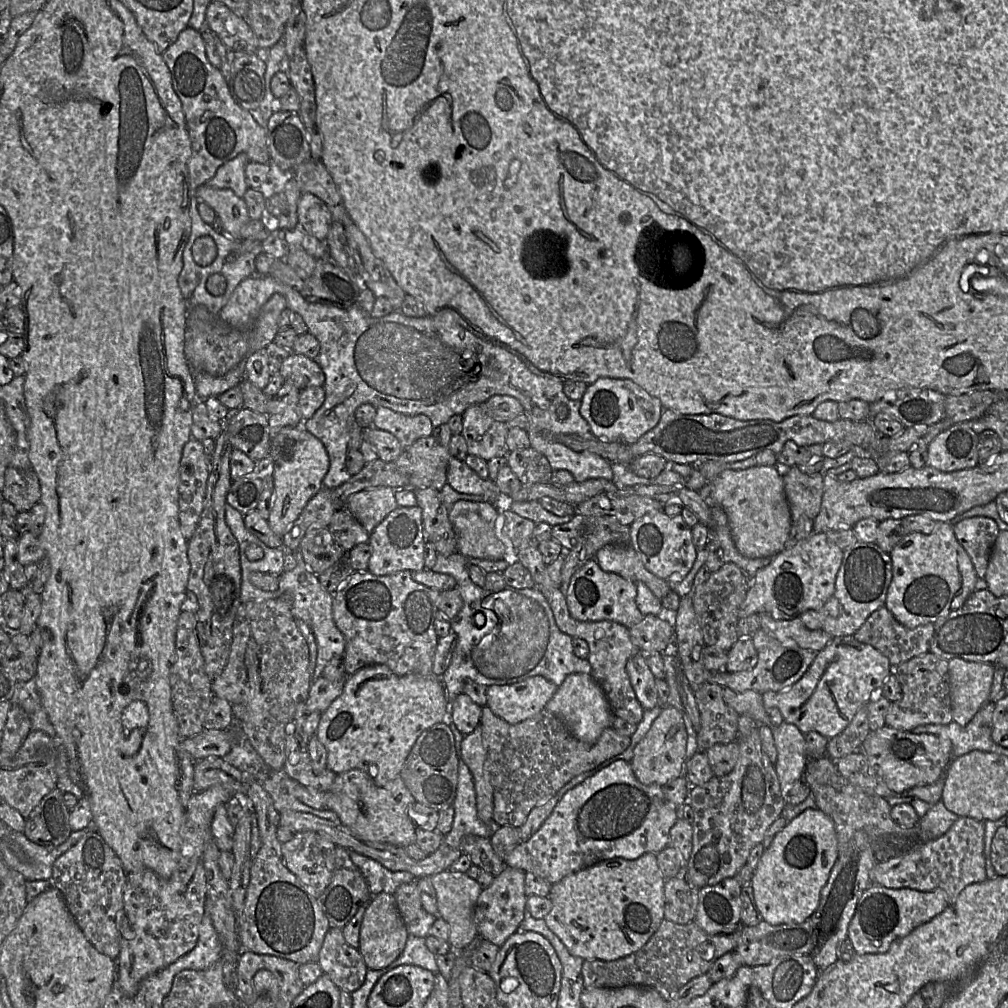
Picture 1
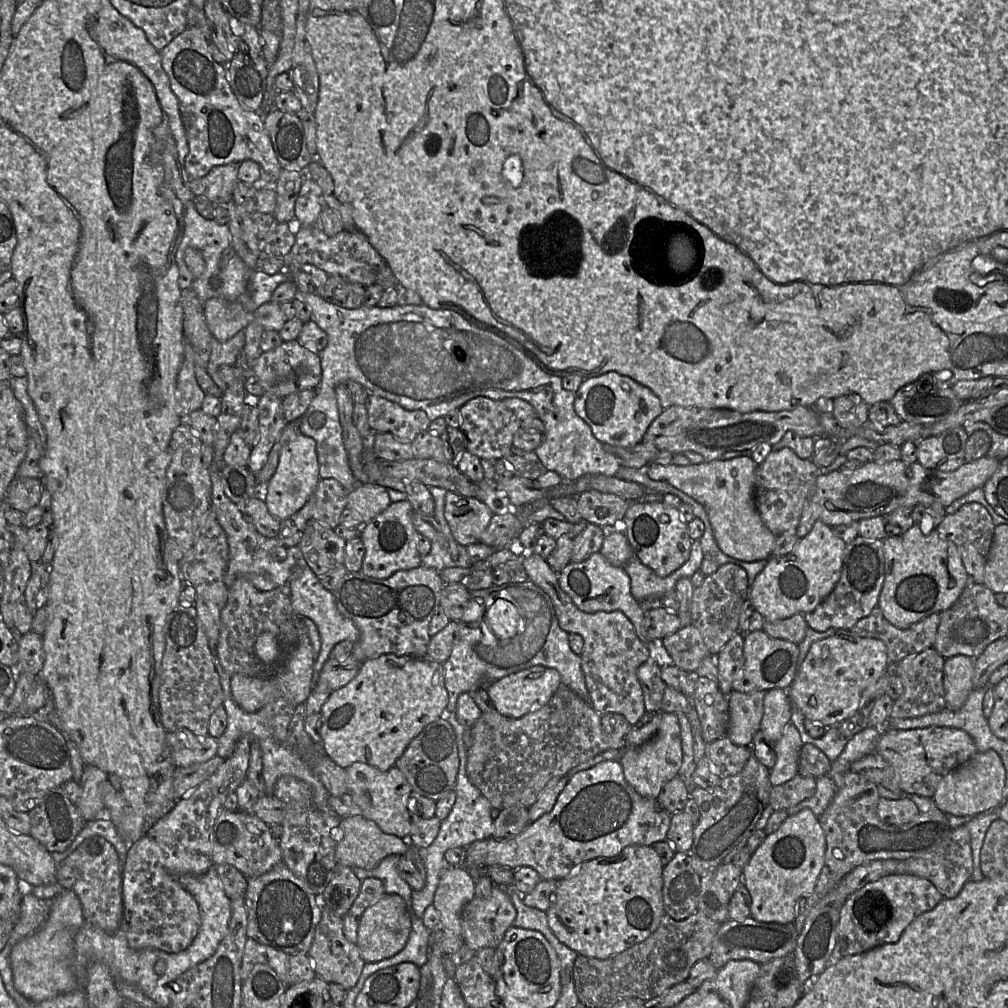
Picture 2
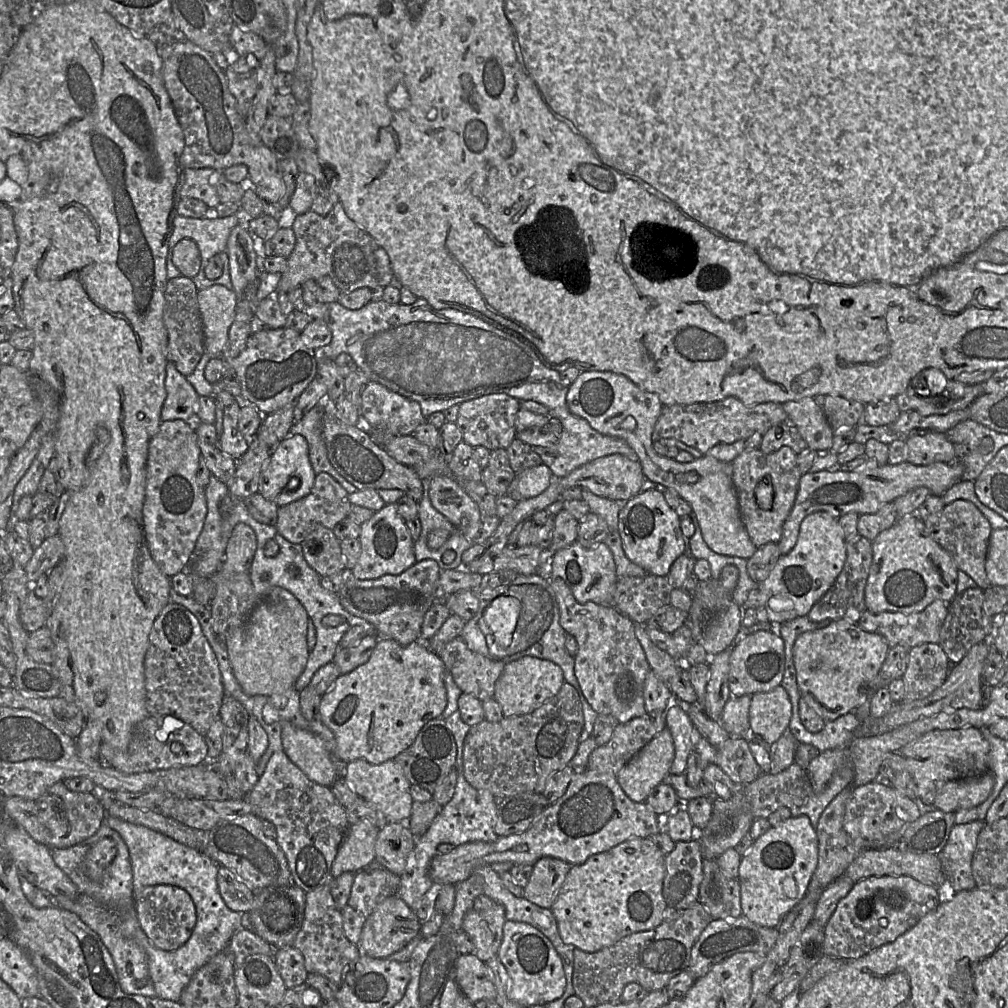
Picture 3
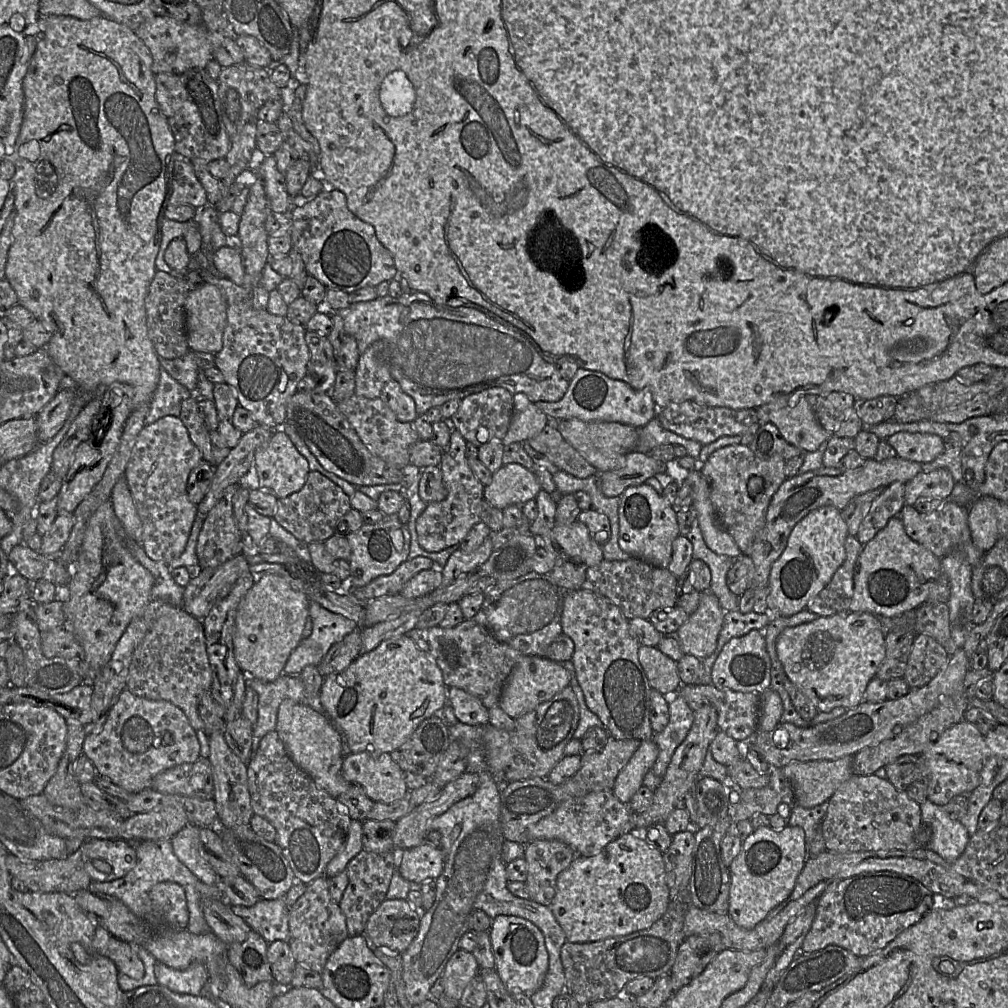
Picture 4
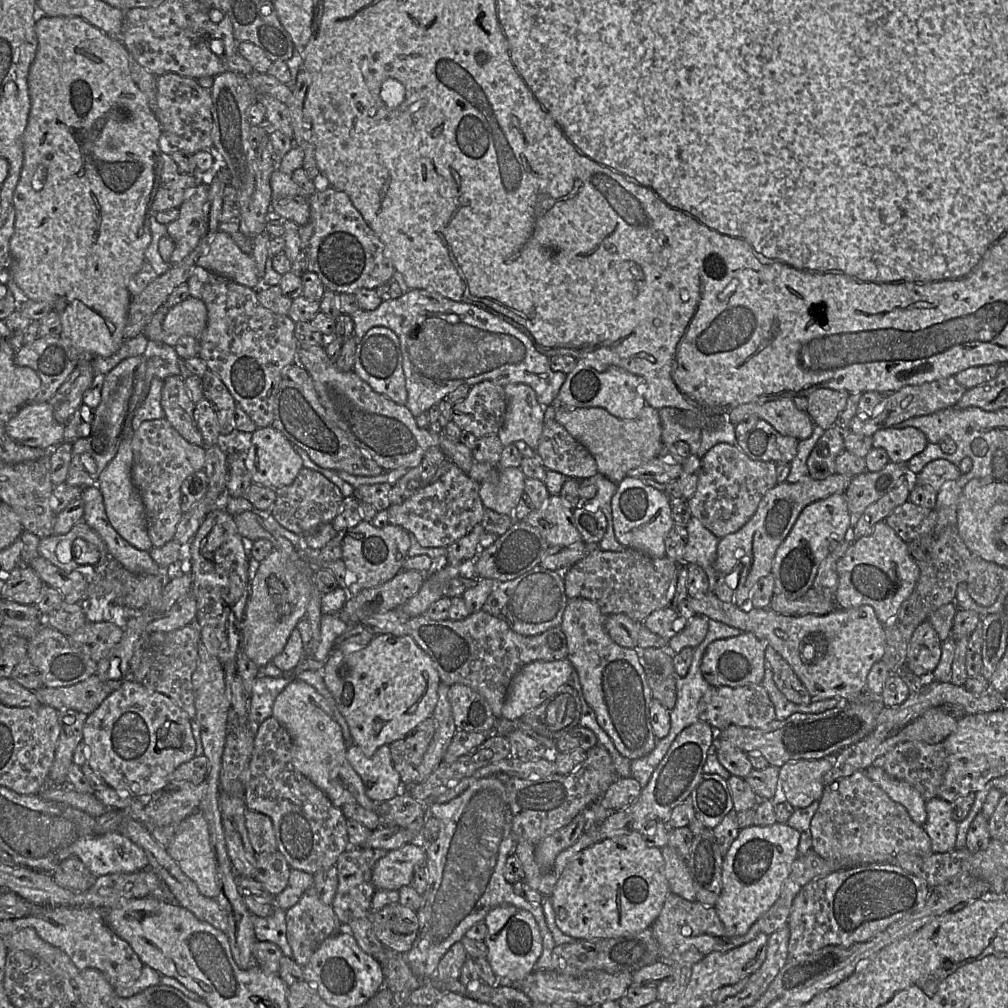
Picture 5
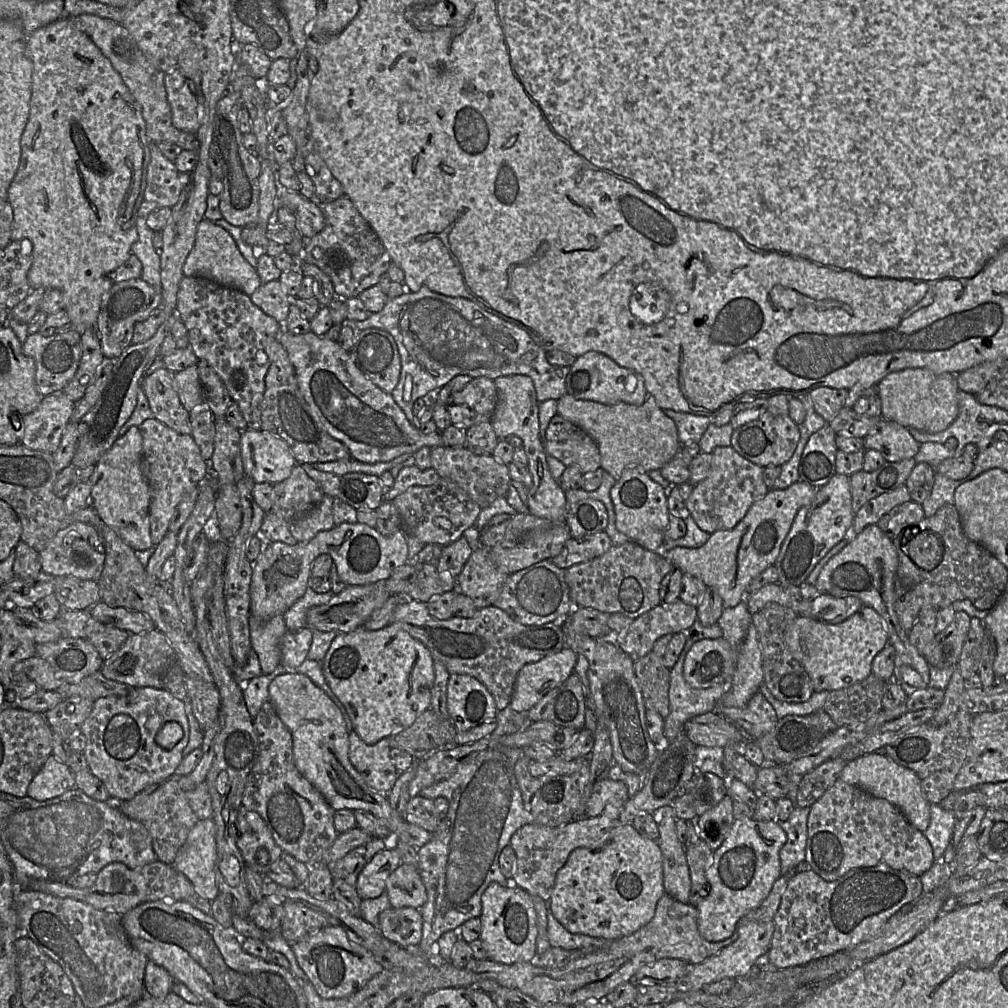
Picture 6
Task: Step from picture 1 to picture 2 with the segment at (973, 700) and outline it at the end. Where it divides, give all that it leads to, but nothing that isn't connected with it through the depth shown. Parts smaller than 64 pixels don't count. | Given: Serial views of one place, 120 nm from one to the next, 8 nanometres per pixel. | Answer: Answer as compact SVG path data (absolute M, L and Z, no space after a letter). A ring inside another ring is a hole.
M956 655L945 659L943 686L947 708L954 711L959 710L974 689L974 660L964 655Z

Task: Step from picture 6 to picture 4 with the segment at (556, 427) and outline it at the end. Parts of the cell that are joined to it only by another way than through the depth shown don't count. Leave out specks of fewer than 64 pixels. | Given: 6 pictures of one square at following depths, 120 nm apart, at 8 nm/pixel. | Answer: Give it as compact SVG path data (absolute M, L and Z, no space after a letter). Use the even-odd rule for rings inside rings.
M546 425L539 434L527 442L534 450L543 454L559 470L576 478L585 479L598 474L596 468L588 463L567 442L557 429L549 425Z

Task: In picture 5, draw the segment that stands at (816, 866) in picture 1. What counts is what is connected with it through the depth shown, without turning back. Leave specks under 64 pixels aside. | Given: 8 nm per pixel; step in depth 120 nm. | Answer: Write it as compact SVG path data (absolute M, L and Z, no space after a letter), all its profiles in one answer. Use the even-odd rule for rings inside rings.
M787 824L750 826L739 831L723 859L722 888L714 906L729 937L745 935L779 897L792 863L798 857L800 833Z

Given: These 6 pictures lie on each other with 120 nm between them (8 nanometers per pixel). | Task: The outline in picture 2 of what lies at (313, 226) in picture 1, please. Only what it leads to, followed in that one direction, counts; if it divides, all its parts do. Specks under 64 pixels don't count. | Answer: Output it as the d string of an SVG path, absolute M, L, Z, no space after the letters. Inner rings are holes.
M304 176L298 198L295 201L295 217L302 226L316 225L321 211L328 207L318 184Z

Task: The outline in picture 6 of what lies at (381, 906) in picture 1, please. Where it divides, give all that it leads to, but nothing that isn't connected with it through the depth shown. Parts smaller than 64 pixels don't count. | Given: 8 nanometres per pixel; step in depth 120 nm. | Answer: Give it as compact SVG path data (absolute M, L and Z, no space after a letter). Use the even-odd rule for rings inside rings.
M390 908L381 913L378 925L382 934L401 946L417 946L422 940L423 918L420 909Z

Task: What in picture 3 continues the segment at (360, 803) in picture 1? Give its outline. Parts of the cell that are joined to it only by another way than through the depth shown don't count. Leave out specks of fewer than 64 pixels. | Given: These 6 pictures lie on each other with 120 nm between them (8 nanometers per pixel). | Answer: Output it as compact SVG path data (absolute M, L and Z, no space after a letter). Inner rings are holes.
M364 759L354 760L344 767L341 776L352 785L360 798L377 807L384 814L387 822L401 823L409 828L413 804L410 790L412 785L394 760L378 765L371 764Z

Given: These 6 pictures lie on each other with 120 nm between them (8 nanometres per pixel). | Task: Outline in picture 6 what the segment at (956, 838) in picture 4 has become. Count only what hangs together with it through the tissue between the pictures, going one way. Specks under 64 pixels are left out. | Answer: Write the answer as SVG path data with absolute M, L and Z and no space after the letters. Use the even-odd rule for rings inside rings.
M930 804L930 823L923 833L931 844L935 860L941 860L949 846L956 820L952 810Z

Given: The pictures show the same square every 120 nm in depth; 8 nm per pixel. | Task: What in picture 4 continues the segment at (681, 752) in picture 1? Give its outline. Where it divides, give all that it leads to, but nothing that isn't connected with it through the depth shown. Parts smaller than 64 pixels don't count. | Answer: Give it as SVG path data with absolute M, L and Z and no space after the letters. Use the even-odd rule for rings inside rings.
M653 739L643 741L630 761L618 774L613 788L615 796L628 804L634 794L643 785L645 775L652 770L659 754Z

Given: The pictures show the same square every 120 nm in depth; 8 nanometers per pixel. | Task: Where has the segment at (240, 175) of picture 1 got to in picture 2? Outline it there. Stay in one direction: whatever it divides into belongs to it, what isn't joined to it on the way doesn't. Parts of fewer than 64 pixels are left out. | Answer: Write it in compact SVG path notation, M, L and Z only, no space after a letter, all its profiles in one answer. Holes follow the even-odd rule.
M230 163L215 166L204 177L190 180L188 187L194 196L203 196L214 205L222 205L232 202L238 182L238 164Z

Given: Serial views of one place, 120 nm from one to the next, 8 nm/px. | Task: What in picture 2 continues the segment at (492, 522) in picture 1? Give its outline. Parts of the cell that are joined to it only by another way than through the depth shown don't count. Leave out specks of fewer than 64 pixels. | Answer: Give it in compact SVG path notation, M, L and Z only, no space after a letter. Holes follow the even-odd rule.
M448 491L445 496L444 516L455 540L464 546L480 542L493 512L477 498Z

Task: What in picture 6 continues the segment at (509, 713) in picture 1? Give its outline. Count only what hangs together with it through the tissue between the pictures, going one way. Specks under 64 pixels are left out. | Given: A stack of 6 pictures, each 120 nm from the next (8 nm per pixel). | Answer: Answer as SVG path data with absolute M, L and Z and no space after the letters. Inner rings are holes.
M565 647L560 652L546 656L538 662L526 664L518 673L509 706L517 712L527 713L550 690L561 685L574 673L576 662L577 654Z

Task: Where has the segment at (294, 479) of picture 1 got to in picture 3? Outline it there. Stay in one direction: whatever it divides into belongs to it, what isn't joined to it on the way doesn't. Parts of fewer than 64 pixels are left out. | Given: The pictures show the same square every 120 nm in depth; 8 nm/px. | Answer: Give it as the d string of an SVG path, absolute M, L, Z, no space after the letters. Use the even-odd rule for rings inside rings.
M289 434L271 452L259 480L259 493L278 507L287 505L306 497L313 485L316 473L309 460L308 443L301 435ZM292 478L299 479L299 486L294 490L287 489Z

